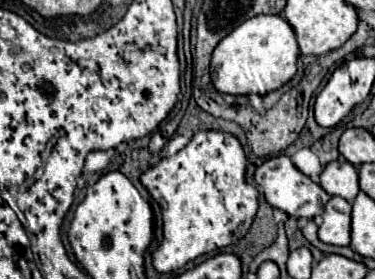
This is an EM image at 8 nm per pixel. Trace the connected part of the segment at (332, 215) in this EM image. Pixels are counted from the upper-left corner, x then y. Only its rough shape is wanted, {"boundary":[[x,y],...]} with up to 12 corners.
{"boundary":[[332,197],[318,237],[330,245],[350,245],[352,205]]}

